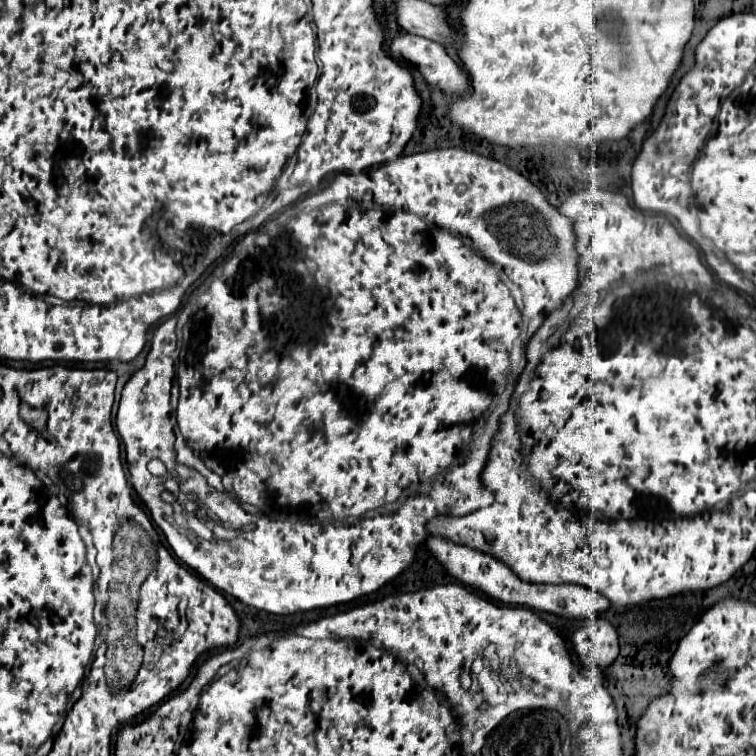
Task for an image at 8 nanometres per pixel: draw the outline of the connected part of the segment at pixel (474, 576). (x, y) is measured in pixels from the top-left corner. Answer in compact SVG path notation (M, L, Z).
M427 538L425 542L427 550L435 556L435 560L445 568L445 572L449 576L453 576L455 580L459 580L465 586L471 586L479 592L483 592L485 596L503 602L507 606L527 606L531 610L539 610L539 612L549 612L561 618L575 618L575 620L591 620L601 616L603 612L609 610L609 602L607 598L603 598L601 594L595 594L593 590L587 590L585 586L571 586L571 584L559 584L559 586L535 586L535 584L527 584L527 582L519 582L519 578L515 578L515 574L503 566L503 562L471 550L467 546L459 546L453 544L449 540L443 538Z

